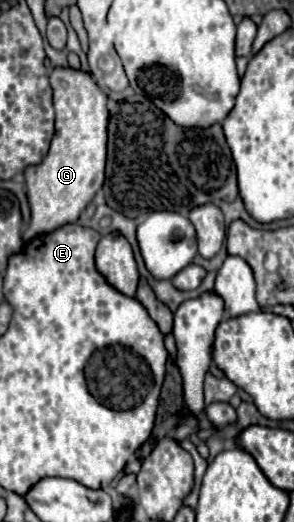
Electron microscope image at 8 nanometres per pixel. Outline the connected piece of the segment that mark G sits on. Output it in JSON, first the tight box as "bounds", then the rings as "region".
{"bounds":[23,67,107,243],"region":[[[71,67],[53,69],[51,73],[53,105],[57,113],[55,135],[47,157],[33,167],[25,169],[27,199],[31,207],[29,229],[23,233],[23,243],[33,237],[51,233],[61,225],[75,223],[79,213],[93,201],[95,193],[105,181],[105,155],[107,155],[107,97],[95,81]]]}

